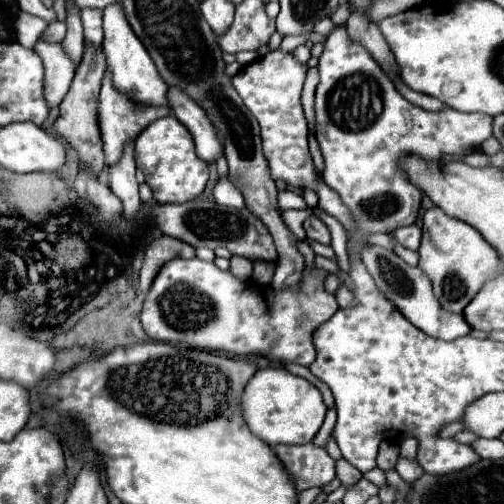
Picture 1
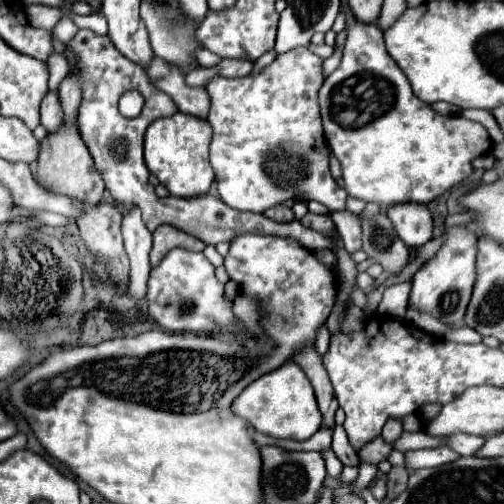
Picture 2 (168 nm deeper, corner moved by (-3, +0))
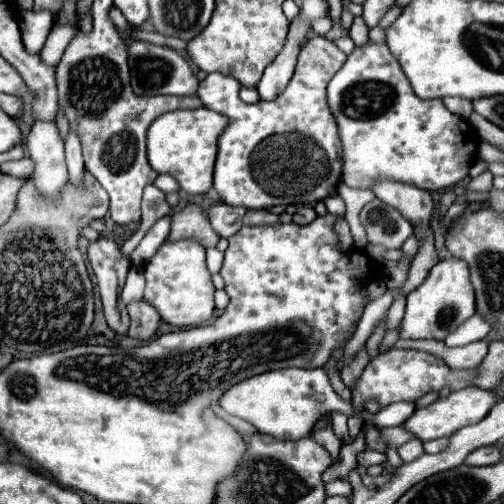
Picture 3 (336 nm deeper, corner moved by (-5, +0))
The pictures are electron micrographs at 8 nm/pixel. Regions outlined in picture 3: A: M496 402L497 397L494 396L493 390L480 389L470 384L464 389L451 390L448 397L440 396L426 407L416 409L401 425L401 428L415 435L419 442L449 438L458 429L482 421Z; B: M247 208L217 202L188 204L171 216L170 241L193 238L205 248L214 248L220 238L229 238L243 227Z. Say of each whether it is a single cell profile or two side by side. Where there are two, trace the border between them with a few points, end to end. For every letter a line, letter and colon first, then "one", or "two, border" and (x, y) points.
A: one
B: two, border (206, 205), (209, 223), (221, 237)

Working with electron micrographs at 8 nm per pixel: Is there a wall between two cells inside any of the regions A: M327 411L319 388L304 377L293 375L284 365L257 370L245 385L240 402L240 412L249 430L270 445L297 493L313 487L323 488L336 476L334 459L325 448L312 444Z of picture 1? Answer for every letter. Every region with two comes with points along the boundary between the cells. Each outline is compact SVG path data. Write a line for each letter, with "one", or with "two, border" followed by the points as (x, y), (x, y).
A: two, border (311, 443), (280, 443), (272, 448)

